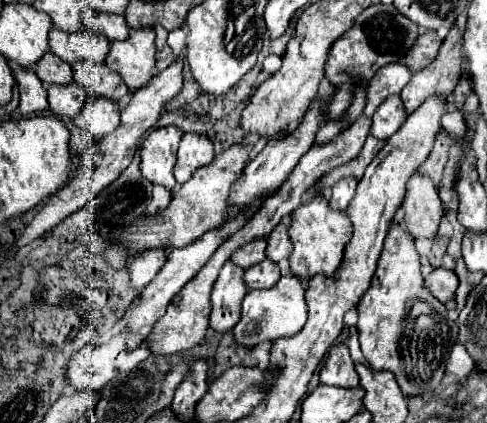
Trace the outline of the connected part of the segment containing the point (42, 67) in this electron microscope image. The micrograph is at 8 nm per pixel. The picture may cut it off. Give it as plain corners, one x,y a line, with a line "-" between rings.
48,53
36,67
36,75
44,85
68,85
72,83
72,67
62,59

